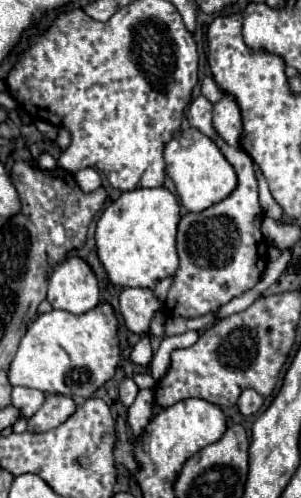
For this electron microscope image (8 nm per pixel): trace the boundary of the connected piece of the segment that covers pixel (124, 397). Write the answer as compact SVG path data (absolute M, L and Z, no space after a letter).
M125 379L121 385L119 385L119 399L123 401L123 405L131 405L133 401L135 401L135 397L137 397L137 385L135 385L135 381L133 379Z

